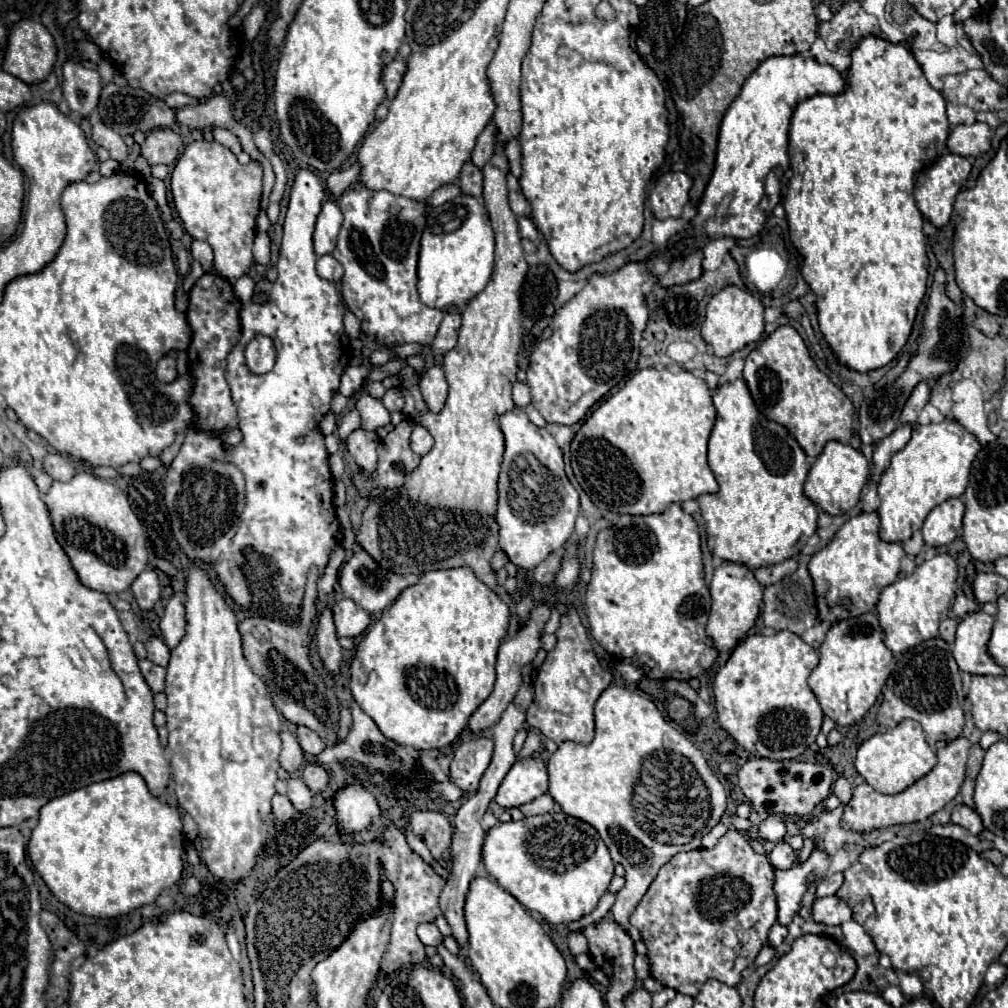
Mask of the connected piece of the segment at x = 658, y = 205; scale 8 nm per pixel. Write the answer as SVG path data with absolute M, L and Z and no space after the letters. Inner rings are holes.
M667 172L663 174L651 194L649 194L649 208L659 220L665 218L679 218L683 212L683 204L689 200L689 188L693 180L685 172Z

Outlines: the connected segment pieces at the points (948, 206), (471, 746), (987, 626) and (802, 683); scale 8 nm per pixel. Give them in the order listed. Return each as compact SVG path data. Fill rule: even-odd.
M943 154L933 166L929 166L927 170L923 170L923 172L917 176L917 182L915 182L915 202L917 202L919 212L921 212L933 226L943 228L943 226L949 222L955 196L957 196L961 184L967 180L969 172L971 172L971 162L969 162L967 158L957 156L957 154Z
M477 738L471 742L461 744L451 762L451 780L465 790L467 794L473 794L479 788L479 780L489 766L493 754L493 740L491 738Z
M983 610L969 612L961 618L957 626L957 638L953 644L953 656L961 672L979 676L1003 674L1003 668L997 666L987 654L991 628L993 628L993 616L985 614Z
M789 630L773 636L747 636L713 680L721 728L753 756L769 760L799 758L815 742L823 724L823 710L807 686L807 678L817 664L819 654L813 646Z

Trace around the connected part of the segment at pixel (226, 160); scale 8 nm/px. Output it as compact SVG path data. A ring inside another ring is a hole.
M215 140L191 142L179 156L175 170L171 174L173 202L185 232L195 240L205 240L213 248L215 270L219 276L225 276L229 282L235 282L239 276L249 272L253 264L251 248L255 238L255 218L261 202L261 182L263 182L263 166L259 162L251 160L249 164L239 164L237 156Z

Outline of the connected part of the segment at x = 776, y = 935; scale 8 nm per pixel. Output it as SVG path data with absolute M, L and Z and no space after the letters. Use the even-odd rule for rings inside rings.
M775 924L773 928L771 928L771 932L769 932L769 938L767 938L767 942L771 944L771 946L781 946L781 942L785 940L785 936L787 936L787 928L785 926L781 926L781 924Z

